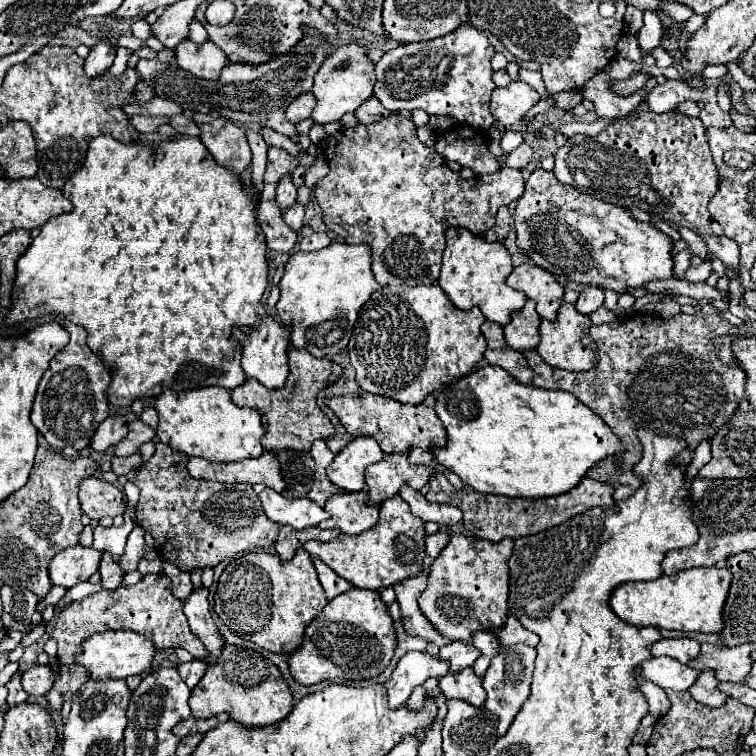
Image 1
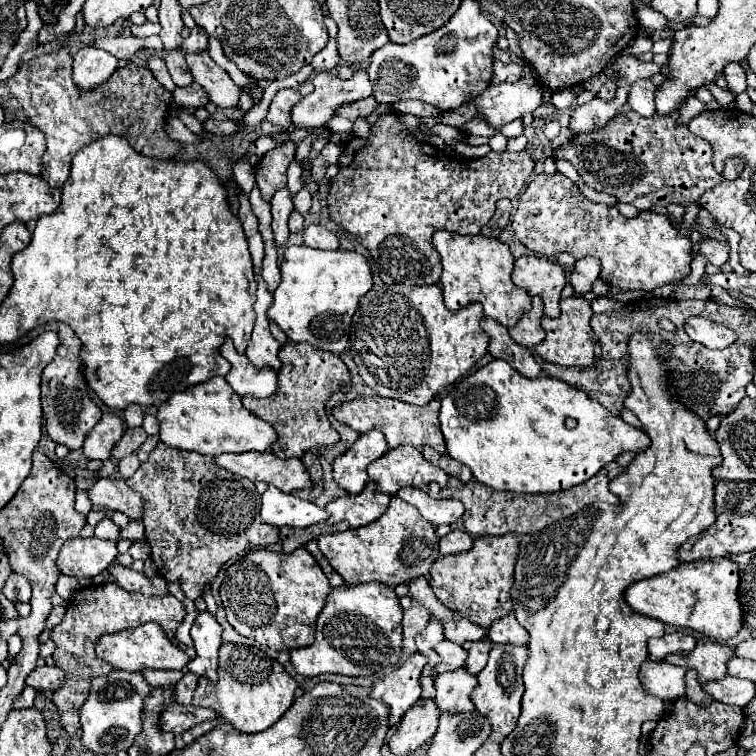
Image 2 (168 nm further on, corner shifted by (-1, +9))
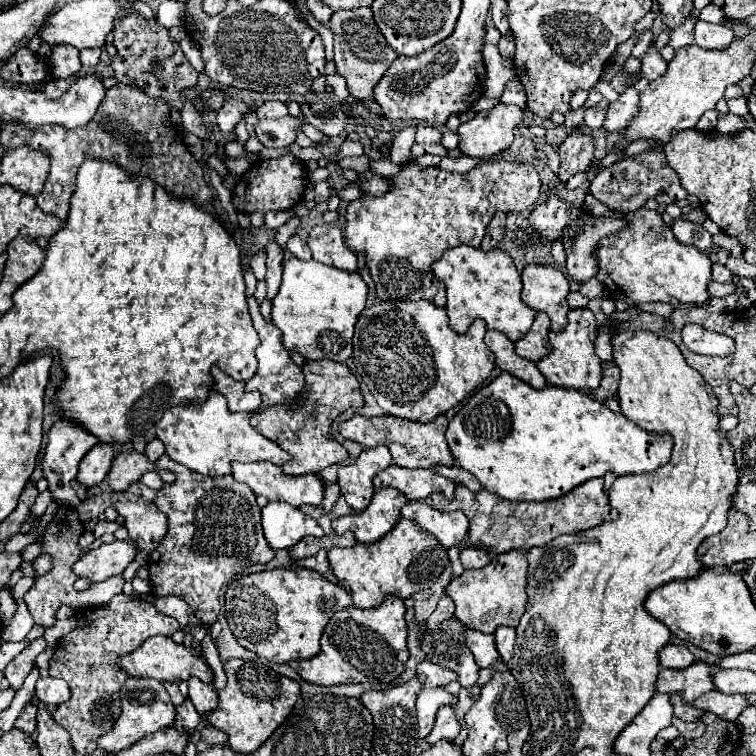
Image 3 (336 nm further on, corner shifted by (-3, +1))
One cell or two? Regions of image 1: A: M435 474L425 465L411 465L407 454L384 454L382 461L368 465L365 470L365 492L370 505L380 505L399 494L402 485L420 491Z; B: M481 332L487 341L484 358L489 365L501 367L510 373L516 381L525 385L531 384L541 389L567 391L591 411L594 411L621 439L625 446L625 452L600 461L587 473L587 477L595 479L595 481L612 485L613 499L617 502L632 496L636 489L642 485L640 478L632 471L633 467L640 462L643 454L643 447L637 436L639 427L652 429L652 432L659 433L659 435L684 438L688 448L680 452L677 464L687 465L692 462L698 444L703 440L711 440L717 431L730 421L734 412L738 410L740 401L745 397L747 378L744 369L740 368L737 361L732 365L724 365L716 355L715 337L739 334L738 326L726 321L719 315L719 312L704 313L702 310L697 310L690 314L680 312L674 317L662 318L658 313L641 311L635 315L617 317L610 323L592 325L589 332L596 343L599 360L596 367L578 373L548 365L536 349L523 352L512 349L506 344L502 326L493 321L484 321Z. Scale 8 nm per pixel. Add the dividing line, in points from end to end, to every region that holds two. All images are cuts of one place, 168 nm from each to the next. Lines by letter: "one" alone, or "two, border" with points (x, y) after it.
A: one
B: two, border (523, 352), (523, 356), (533, 373), (531, 383)

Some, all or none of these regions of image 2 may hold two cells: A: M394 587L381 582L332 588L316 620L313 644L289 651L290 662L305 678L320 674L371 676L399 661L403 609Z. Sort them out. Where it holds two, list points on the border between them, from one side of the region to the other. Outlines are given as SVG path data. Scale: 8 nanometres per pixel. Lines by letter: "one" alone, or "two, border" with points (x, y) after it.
A: one

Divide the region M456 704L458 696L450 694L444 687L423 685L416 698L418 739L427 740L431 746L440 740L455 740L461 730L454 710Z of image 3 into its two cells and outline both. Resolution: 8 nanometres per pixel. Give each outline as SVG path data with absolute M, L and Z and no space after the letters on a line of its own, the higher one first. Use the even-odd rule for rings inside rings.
M423 685L416 698L418 739L427 738L433 729L438 710L443 706L454 707L458 696L450 694L444 687L432 688Z
M443 706L438 710L433 729L427 738L424 739L427 740L431 746L434 746L434 744L439 743L440 740L455 740L460 730L461 726L456 718L454 707Z

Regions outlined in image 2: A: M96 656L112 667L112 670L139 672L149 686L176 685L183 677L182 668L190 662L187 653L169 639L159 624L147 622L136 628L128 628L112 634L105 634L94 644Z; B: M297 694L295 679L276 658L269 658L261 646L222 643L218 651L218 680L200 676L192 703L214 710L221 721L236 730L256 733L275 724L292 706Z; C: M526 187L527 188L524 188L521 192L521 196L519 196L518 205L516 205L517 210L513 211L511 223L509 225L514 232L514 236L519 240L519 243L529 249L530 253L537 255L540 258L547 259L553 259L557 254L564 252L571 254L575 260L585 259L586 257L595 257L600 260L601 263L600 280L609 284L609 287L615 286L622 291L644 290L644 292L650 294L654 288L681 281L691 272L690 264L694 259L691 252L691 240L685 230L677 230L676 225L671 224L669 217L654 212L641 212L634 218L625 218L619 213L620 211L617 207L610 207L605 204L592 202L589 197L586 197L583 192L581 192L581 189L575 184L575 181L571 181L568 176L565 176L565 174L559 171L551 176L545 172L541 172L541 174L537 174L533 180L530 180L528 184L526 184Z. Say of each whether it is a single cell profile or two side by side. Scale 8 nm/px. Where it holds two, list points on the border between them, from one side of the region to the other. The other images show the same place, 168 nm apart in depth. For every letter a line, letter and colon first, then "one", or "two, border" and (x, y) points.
A: two, border (180, 670), (145, 668), (140, 672)
B: one
C: one

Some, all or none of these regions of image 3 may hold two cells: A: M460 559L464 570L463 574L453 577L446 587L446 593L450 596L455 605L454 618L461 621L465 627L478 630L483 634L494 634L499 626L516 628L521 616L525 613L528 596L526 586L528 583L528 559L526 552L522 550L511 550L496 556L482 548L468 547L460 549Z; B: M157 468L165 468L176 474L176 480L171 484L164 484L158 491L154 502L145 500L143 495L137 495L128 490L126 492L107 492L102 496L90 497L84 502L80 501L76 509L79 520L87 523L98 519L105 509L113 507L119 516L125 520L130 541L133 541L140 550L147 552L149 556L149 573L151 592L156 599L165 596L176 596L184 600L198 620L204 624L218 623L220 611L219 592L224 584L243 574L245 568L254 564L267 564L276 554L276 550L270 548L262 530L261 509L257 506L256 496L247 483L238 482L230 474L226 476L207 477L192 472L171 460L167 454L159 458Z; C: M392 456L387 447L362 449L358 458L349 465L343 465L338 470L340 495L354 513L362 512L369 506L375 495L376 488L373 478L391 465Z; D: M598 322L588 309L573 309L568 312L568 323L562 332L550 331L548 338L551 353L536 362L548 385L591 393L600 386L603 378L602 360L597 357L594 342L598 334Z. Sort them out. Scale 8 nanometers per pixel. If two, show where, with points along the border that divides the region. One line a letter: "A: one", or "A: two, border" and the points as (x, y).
A: two, border (492, 556), (490, 562), (485, 566), (466, 569)
B: two, border (154, 502), (166, 516), (168, 523), (165, 537), (149, 554)
C: one
D: one

